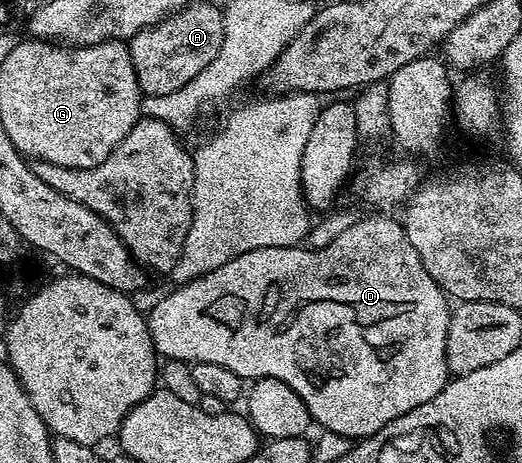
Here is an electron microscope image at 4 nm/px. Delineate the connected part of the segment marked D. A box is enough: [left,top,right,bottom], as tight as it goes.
[146,214,451,442]

